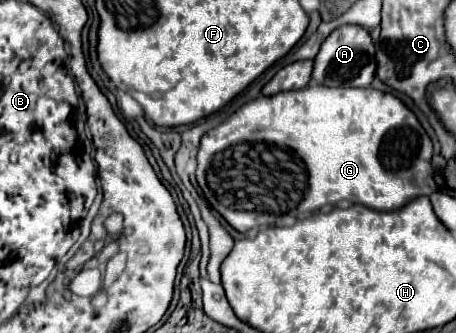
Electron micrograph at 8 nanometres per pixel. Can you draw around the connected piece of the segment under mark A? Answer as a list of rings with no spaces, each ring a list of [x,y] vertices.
[[[345,24],[335,28],[321,44],[319,54],[313,60],[313,80],[325,86],[351,86],[367,88],[375,78],[375,46],[369,32],[357,24]]]

